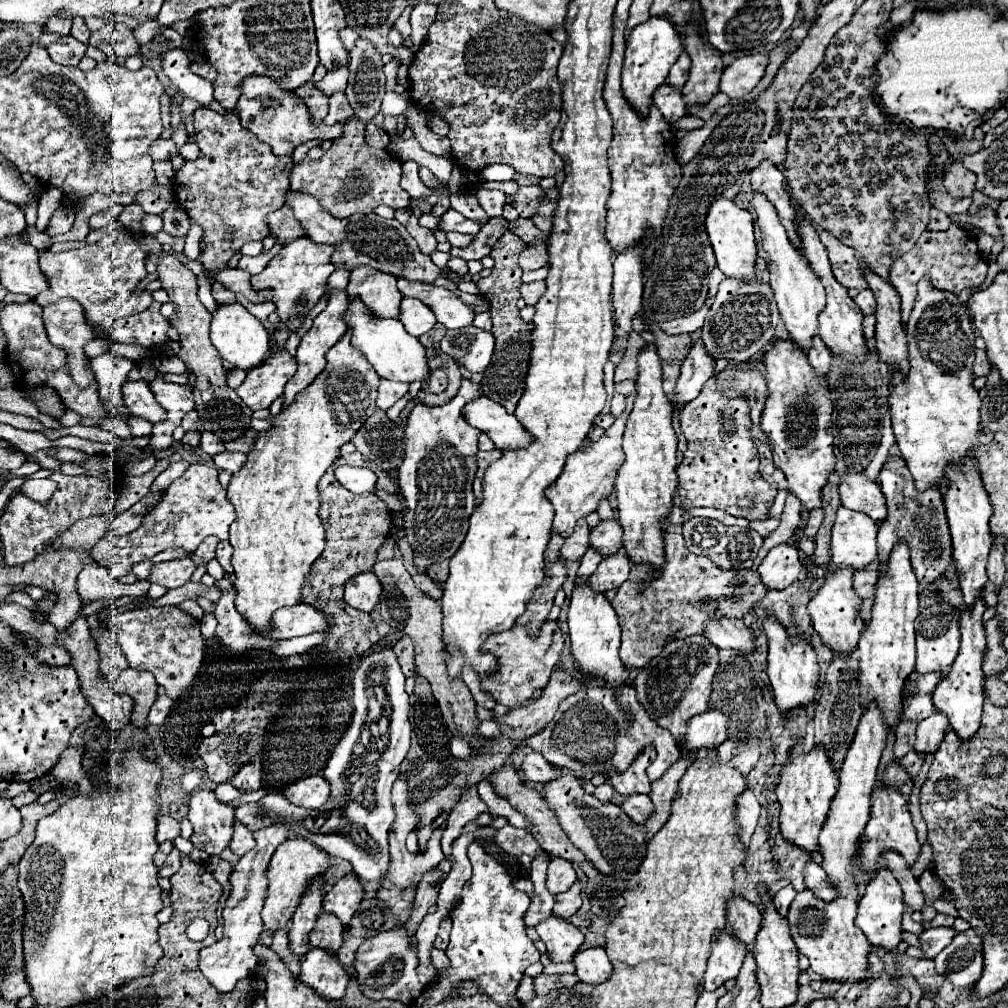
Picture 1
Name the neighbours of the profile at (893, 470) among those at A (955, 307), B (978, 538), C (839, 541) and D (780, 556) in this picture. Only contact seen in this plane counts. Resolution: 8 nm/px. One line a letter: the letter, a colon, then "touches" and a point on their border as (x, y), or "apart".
A: touches (912, 476)
B: touches (948, 526)
C: touches (876, 544)
D: apart

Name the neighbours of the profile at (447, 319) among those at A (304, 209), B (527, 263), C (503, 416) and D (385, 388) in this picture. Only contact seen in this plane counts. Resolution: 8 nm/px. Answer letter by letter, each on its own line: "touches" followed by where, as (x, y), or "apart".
A: touches (415, 281)
B: apart
C: apart
D: apart

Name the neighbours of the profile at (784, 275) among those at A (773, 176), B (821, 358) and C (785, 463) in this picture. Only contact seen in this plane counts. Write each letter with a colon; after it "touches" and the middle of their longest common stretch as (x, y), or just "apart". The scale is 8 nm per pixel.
A: touches (779, 219)
B: touches (811, 344)
C: touches (796, 346)

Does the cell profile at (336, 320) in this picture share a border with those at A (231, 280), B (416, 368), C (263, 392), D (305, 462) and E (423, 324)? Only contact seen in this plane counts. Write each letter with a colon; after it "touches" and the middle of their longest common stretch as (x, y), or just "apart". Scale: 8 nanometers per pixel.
A: apart
B: touches (345, 315)
C: touches (292, 376)
D: touches (320, 372)
E: apart

